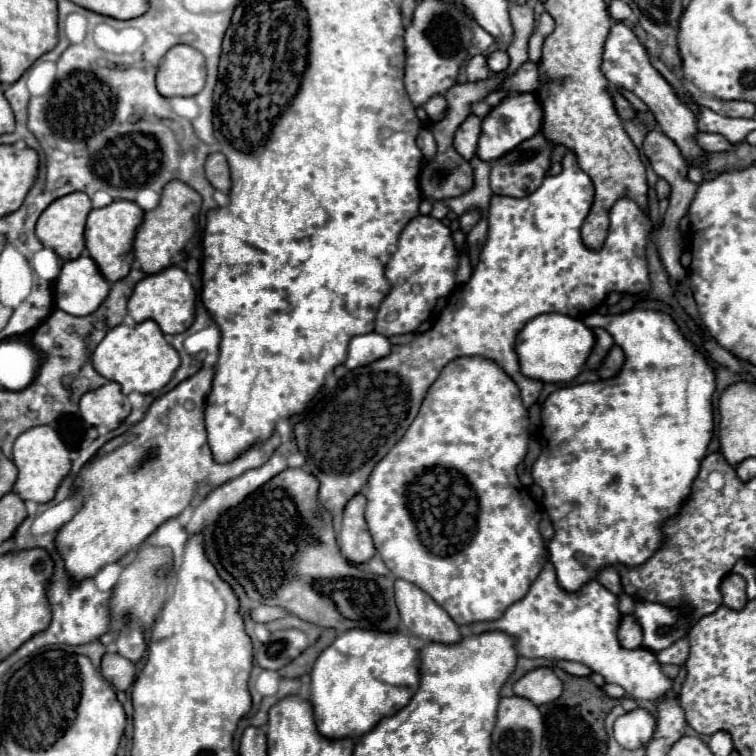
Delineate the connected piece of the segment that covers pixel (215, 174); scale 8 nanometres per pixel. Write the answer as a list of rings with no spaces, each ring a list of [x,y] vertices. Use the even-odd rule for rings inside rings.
[[[214,152],[208,156],[206,160],[206,178],[210,180],[210,184],[228,194],[230,192],[230,186],[232,186],[232,178],[230,178],[230,168],[228,168],[228,162],[226,162],[226,156],[222,152]]]

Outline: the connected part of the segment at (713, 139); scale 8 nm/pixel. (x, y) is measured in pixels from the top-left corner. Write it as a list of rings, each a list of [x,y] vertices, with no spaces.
[[[698,134],[698,142],[706,152],[730,152],[736,144],[730,144],[724,136],[720,134]]]

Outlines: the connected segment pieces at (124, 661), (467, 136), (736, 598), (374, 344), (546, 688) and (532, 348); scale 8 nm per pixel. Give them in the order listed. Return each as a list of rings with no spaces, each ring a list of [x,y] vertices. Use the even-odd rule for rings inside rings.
[[[104,654],[102,658],[102,676],[116,688],[128,690],[134,682],[134,662],[120,654]]]
[[[470,114],[464,124],[460,124],[460,128],[456,130],[454,136],[454,148],[460,152],[460,156],[464,156],[466,160],[470,160],[476,154],[476,146],[478,146],[478,138],[480,138],[480,124],[482,120],[474,114]]]
[[[728,574],[724,578],[724,584],[720,586],[720,590],[722,590],[722,596],[724,596],[724,606],[728,606],[732,610],[740,610],[748,602],[746,580],[740,574]]]
[[[376,332],[354,336],[348,346],[346,368],[358,368],[360,364],[370,364],[372,360],[380,360],[388,356],[390,348],[392,348],[390,340]]]
[[[536,668],[514,684],[514,694],[542,706],[554,702],[562,694],[562,682],[550,668]]]
[[[540,314],[532,318],[516,336],[516,354],[520,362],[520,372],[526,378],[558,384],[574,380],[594,344],[592,330],[584,326],[584,322],[574,320],[564,314]]]

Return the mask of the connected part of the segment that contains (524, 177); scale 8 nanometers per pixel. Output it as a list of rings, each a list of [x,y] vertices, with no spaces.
[[[542,132],[534,134],[532,138],[524,140],[522,144],[518,144],[512,152],[504,154],[500,160],[490,162],[492,172],[490,172],[490,186],[494,190],[494,194],[502,194],[502,196],[514,196],[514,198],[524,198],[528,194],[532,194],[544,180],[546,170],[550,168],[550,150],[554,148],[552,142],[548,142]]]

